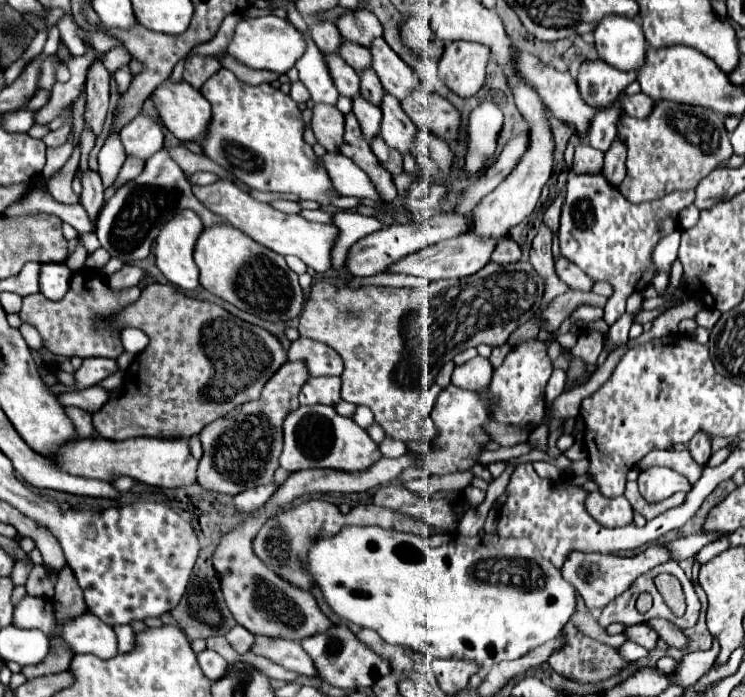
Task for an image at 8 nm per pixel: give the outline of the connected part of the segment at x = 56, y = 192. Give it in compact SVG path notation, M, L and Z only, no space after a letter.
M79 149L73 151L71 159L69 159L67 165L61 169L61 173L55 175L53 181L49 181L49 193L51 193L51 197L53 197L57 203L63 203L63 205L79 203L77 195L75 195L73 189L71 189L75 167L79 167Z

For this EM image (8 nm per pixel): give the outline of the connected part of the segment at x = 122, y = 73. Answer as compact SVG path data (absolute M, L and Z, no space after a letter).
M121 67L115 75L115 81L117 81L117 89L119 89L119 93L123 95L125 91L127 91L127 87L129 87L129 83L131 83L131 73L129 73L129 67Z

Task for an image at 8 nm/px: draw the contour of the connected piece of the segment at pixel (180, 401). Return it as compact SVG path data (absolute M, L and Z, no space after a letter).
M151 283L143 287L137 303L123 309L115 321L121 327L137 327L149 337L149 345L129 365L123 377L123 391L117 399L107 401L93 413L93 427L103 439L125 441L131 437L155 439L189 439L199 435L203 427L227 415L235 407L261 395L265 383L275 371L287 363L281 341L267 329L241 321L223 307L183 295L173 285Z

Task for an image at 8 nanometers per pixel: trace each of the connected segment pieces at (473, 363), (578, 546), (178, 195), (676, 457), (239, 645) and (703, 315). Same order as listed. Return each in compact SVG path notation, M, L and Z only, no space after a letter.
M475 357L475 359L467 361L465 365L455 367L455 371L451 375L451 383L455 387L475 391L479 395L479 399L487 399L489 411L493 413L497 407L497 397L487 393L487 387L491 383L491 375L493 375L493 367L483 357Z
M521 463L511 475L507 493L509 499L499 513L499 535L501 537L529 537L543 557L551 559L555 567L563 567L563 561L571 551L595 551L615 553L621 551L621 527L607 529L599 525L585 511L587 493L581 487L553 489L553 481L541 479L531 463Z
M163 149L147 161L147 167L137 179L117 189L115 195L101 209L97 217L97 237L101 241L101 247L107 249L111 257L121 259L125 265L133 265L135 261L141 261L149 255L151 245L163 223L167 223L167 219L173 219L179 209L193 209L201 217L205 227L211 227L213 223L223 223L219 215L205 211L205 207L195 199L187 177Z
M673 448L653 450L639 461L641 471L645 471L647 467L653 467L653 465L661 465L661 467L679 471L681 475L687 475L687 479L691 483L695 483L703 475L703 465L695 463L695 459L691 457L691 453L687 449L685 451L675 451Z
M233 627L229 633L227 633L227 641L231 643L231 647L235 647L235 651L239 651L239 653L247 653L253 645L253 641L255 641L255 637L245 629L245 627Z
M701 309L701 311L697 313L695 321L697 321L697 325L701 325L701 327L705 327L705 329L713 329L713 325L717 323L719 317L721 317L721 313L715 311L715 309Z

